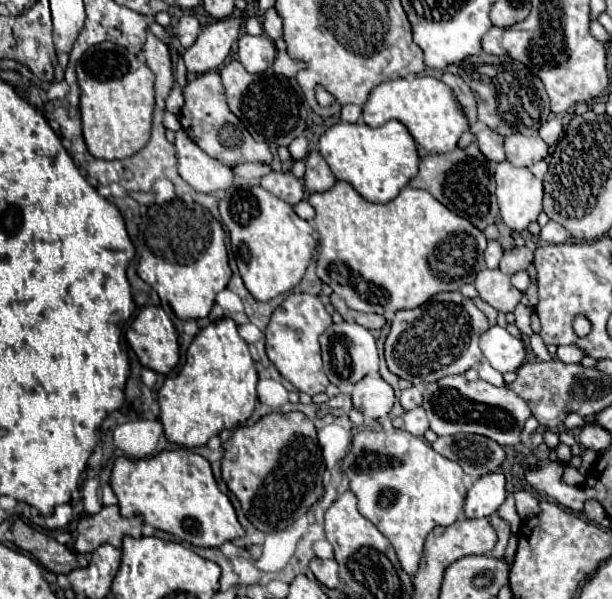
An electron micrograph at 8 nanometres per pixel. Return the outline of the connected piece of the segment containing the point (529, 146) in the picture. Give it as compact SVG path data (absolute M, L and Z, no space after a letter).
M520 133L510 135L506 137L504 149L506 149L506 159L516 167L530 167L548 155L548 145L538 135L532 137Z

